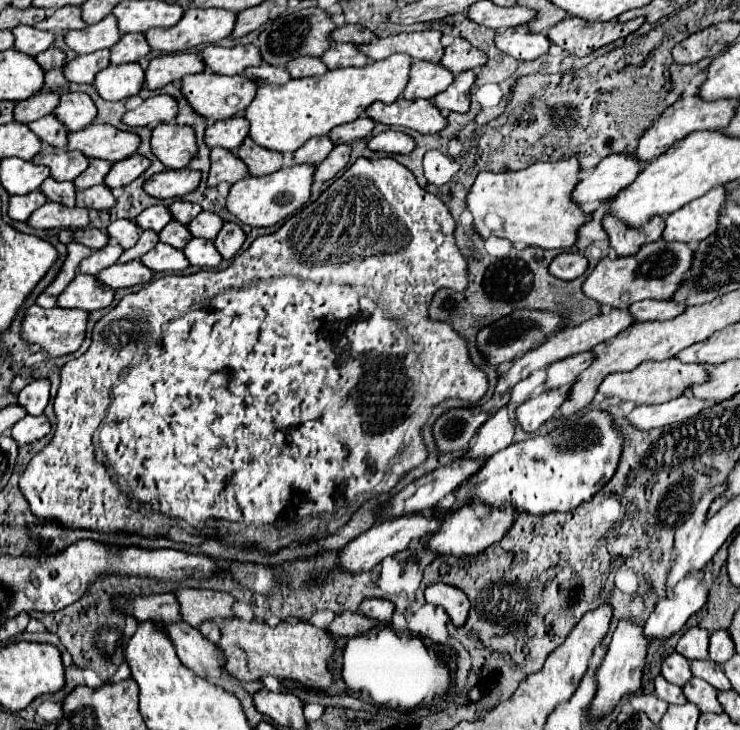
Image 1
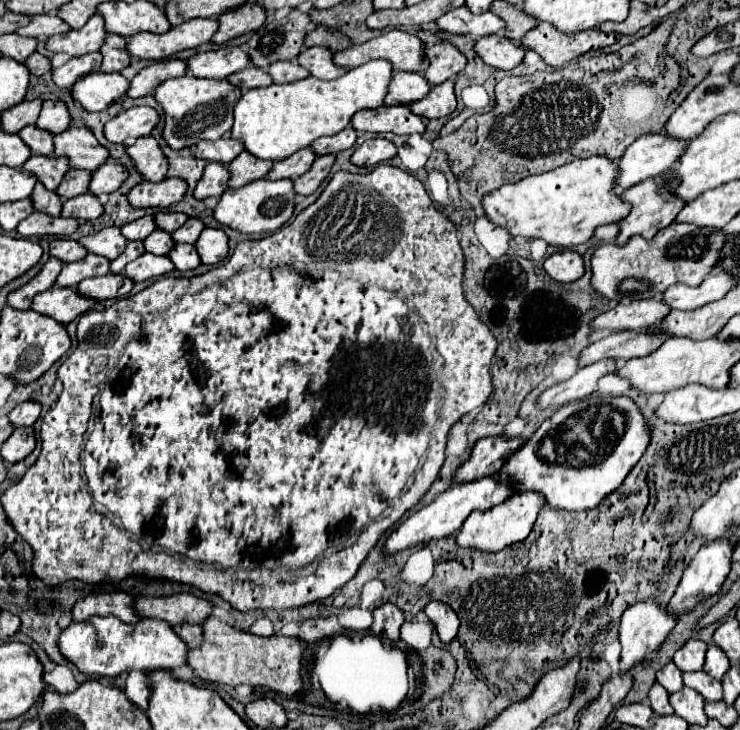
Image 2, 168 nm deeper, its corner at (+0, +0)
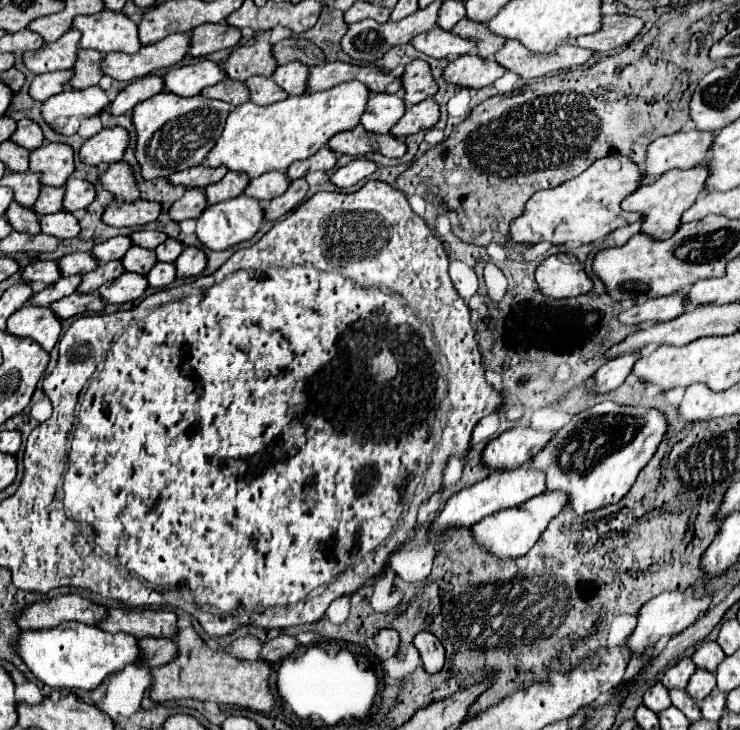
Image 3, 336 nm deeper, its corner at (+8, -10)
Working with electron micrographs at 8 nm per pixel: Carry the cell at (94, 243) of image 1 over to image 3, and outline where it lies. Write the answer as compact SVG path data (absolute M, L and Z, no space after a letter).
M36 260L28 264L22 270L22 280L24 282L42 282L42 284L54 284L60 278L58 264L52 260Z

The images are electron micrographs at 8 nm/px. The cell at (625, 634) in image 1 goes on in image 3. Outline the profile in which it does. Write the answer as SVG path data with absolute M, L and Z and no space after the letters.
M664 592L656 598L652 598L650 602L646 602L638 614L638 626L634 630L634 634L630 636L630 640L626 642L626 646L634 652L634 654L642 654L648 646L654 646L658 644L660 640L666 640L668 636L676 636L680 634L682 630L686 630L690 624L696 622L696 618L700 614L704 614L708 608L710 608L710 602L712 602L712 596L702 596L702 598L694 598L694 596L688 596L684 592Z

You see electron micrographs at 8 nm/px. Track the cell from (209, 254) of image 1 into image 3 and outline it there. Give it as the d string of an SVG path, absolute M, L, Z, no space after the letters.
M166 262L154 264L154 268L146 274L148 286L152 286L152 288L164 288L164 286L172 284L174 278L176 278L176 270L172 264L166 264Z

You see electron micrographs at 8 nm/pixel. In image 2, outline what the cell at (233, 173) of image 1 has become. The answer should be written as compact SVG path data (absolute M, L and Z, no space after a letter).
M208 162L204 176L200 178L194 196L198 200L204 200L208 196L222 196L222 192L228 188L230 180L230 170L222 162Z

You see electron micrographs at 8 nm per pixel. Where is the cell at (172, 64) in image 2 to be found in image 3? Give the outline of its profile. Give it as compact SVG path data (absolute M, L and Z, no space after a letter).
M144 76L140 80L134 80L110 104L110 114L120 116L124 112L130 112L138 102L144 102L158 92L162 92L162 78L160 76Z

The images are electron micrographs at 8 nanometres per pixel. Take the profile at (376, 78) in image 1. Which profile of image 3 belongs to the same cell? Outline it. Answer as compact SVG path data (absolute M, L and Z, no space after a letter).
M346 82L324 92L288 96L270 106L256 106L254 102L240 104L228 114L222 136L206 156L208 166L226 166L232 172L246 172L250 178L272 170L284 172L292 162L316 154L334 134L356 128L368 98L370 92L366 92L362 82Z

